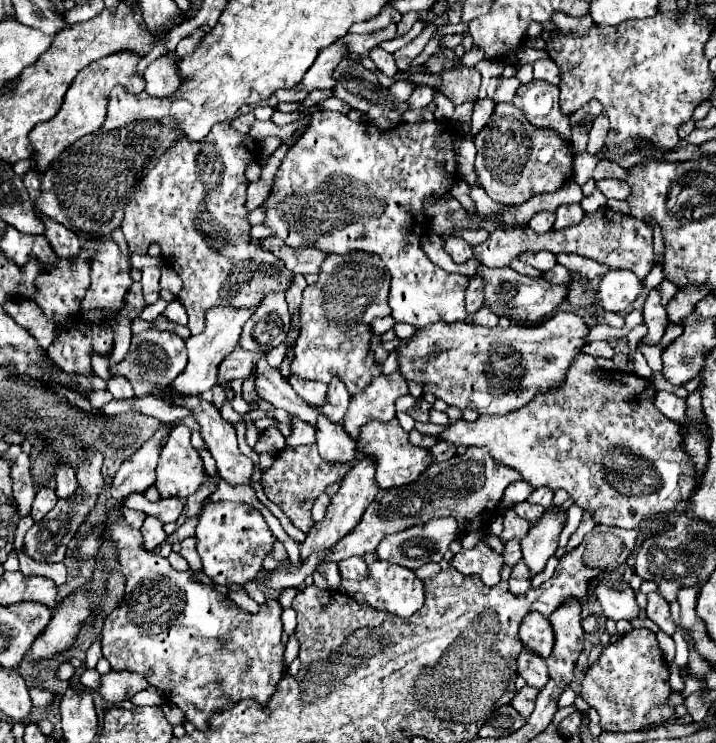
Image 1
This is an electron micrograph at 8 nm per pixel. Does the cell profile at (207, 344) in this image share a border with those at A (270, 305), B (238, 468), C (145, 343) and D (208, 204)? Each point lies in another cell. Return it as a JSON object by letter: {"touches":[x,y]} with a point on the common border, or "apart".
{"A":{"touches":[243,325]},"B":{"touches":[183,394]},"C":{"touches":[186,364]},"D":{"touches":[220,305]}}

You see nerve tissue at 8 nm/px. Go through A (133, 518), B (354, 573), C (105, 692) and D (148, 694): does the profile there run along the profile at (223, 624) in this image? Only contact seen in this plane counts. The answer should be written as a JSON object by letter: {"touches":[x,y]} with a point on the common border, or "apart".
{"A":{"touches":[126,521]},"B":"apart","C":{"touches":[133,671]},"D":{"touches":[159,691]}}

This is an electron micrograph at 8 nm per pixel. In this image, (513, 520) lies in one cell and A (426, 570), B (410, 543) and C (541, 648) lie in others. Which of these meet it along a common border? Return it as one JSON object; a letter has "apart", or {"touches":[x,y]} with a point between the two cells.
{"A":"apart","B":"apart","C":"apart"}

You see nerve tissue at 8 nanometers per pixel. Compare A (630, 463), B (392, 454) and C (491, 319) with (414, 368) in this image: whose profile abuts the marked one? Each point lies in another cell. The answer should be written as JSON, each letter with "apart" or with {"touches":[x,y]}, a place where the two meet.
{"A":{"touches":[537,395]},"B":"apart","C":{"touches":[484,325]}}

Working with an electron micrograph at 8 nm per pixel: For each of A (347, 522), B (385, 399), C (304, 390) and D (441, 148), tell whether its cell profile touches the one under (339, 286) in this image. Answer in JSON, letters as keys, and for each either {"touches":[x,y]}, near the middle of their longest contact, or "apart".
{"A":"apart","B":{"touches":[367,385]},"C":{"touches":[309,379]},"D":{"touches":[382,261]}}

